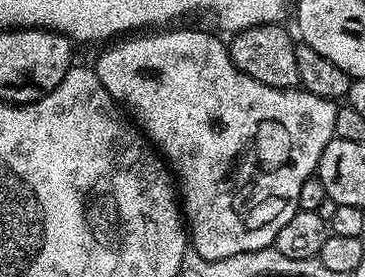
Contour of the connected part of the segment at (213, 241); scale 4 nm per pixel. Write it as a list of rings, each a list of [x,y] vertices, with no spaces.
[[[172,27],[169,33],[152,33],[156,31],[148,31],[143,35],[132,35],[127,39],[117,40],[115,43],[117,45],[112,45],[108,50],[105,51],[104,54],[101,55],[100,58],[94,62],[94,68],[96,70],[96,74],[98,75],[98,79],[102,79],[102,87],[106,87],[106,91],[110,91],[110,95],[114,98],[117,103],[123,103],[130,110],[132,108],[131,116],[134,118],[135,124],[139,126],[141,130],[146,131],[146,136],[151,142],[153,146],[162,154],[165,162],[170,166],[171,172],[174,174],[174,180],[178,186],[178,196],[182,202],[182,216],[186,222],[187,232],[190,234],[190,245],[194,250],[196,249],[196,257],[201,261],[217,261],[218,259],[230,259],[230,255],[242,255],[246,251],[258,251],[259,249],[266,249],[272,246],[275,246],[276,236],[278,235],[278,231],[282,231],[282,227],[286,227],[286,223],[290,223],[290,219],[294,219],[294,215],[296,214],[297,209],[300,208],[300,204],[298,203],[298,194],[302,191],[302,183],[306,183],[306,179],[310,179],[320,167],[320,160],[322,159],[322,151],[326,147],[326,143],[330,143],[333,137],[336,136],[336,132],[334,131],[334,115],[336,114],[336,110],[338,108],[337,102],[331,101],[330,99],[322,99],[318,95],[314,95],[313,93],[307,93],[305,89],[295,88],[295,89],[279,89],[278,87],[266,87],[266,83],[258,83],[258,79],[254,79],[250,75],[246,75],[242,72],[238,67],[234,67],[234,63],[230,59],[230,55],[228,54],[228,46],[222,40],[219,41],[218,38],[215,37],[212,33],[203,33],[200,29],[176,29],[180,27]]]

